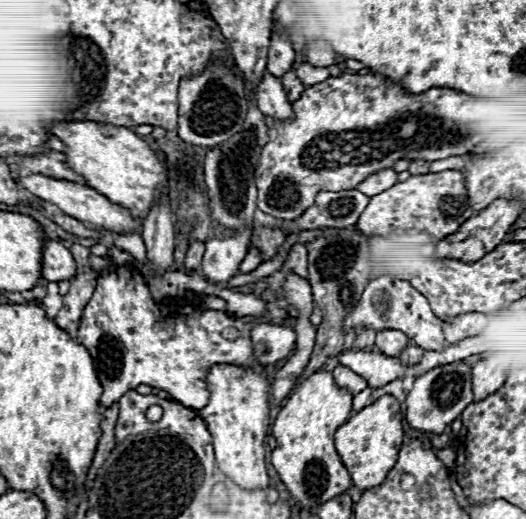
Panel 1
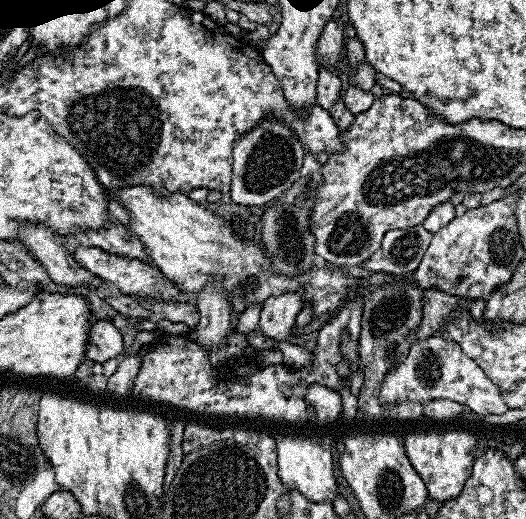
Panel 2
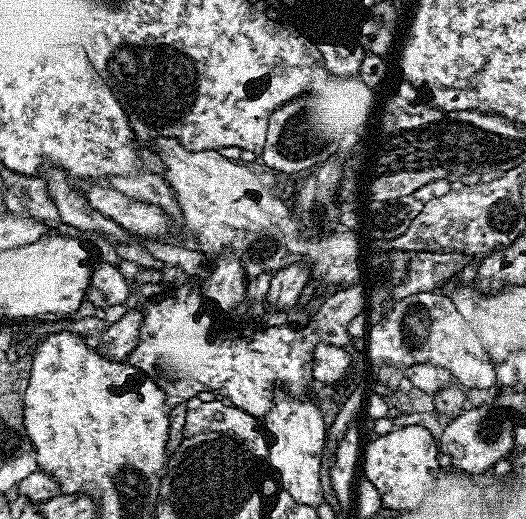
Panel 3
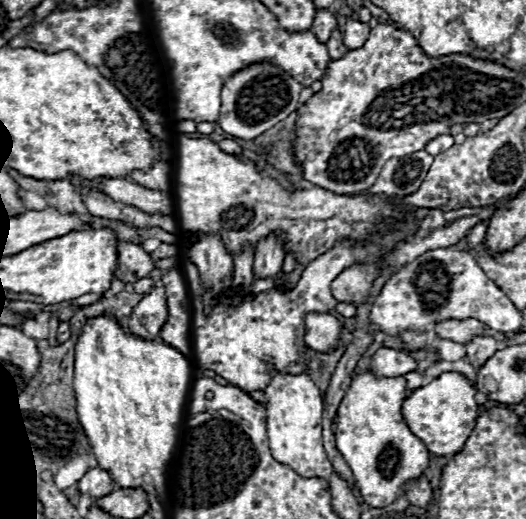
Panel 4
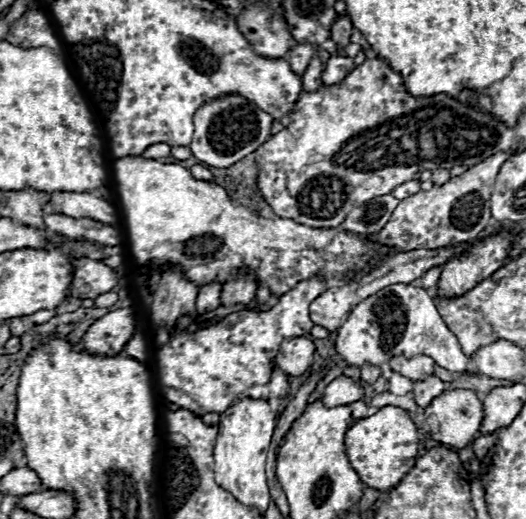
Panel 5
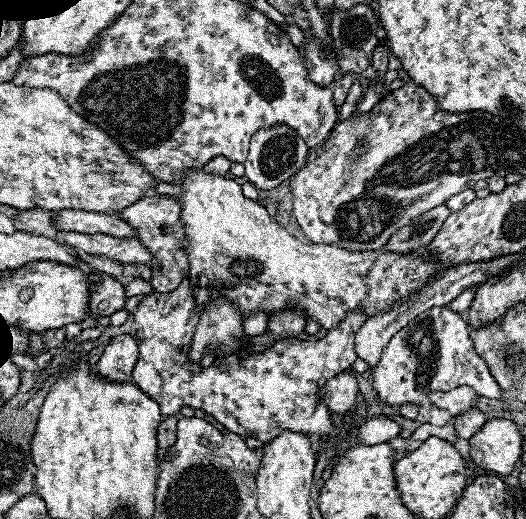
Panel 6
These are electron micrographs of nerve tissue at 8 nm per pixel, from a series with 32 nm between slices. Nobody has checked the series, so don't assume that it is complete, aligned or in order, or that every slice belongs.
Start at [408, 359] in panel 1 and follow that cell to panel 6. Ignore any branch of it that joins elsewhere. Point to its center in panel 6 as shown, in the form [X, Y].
[465, 426]

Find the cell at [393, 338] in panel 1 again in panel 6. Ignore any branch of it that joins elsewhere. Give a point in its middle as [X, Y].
[461, 399]

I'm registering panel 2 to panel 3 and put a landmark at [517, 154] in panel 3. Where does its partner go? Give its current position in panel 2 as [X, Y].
[513, 168]

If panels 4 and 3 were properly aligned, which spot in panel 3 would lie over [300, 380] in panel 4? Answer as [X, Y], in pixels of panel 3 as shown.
[305, 412]

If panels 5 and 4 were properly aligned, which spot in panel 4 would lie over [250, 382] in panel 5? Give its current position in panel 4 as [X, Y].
[286, 360]

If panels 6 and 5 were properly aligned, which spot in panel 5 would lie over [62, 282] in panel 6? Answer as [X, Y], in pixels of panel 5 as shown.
[36, 269]

